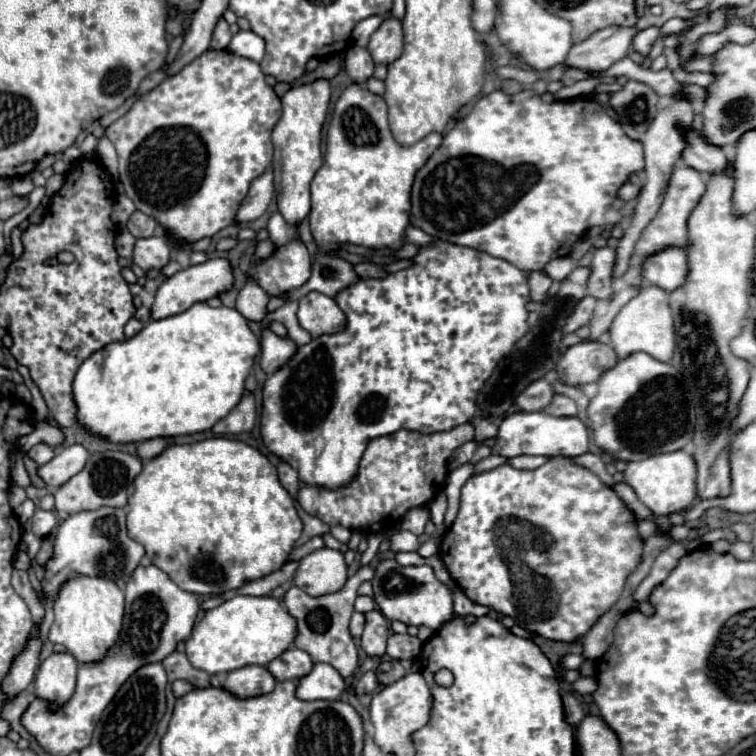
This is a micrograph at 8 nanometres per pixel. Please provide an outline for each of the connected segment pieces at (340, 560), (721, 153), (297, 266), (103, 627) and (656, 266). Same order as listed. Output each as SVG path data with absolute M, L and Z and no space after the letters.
M328 547L312 551L304 559L300 559L300 565L294 575L294 583L312 597L338 591L346 583L346 579L348 565L344 561L344 555Z
M684 131L684 139L686 139L686 147L682 151L682 163L702 171L706 175L726 169L732 155L734 155L734 147L712 147L710 143L706 143L702 131Z
M300 241L276 249L266 263L252 265L248 277L254 277L270 295L282 295L304 285L310 277L310 257Z
M74 577L62 585L54 603L54 615L56 619L54 625L50 627L48 639L52 643L64 645L76 657L78 663L94 663L96 659L104 659L108 647L112 647L112 643L116 643L116 639L120 637L120 627L124 617L124 593L112 581L100 577Z
M666 247L664 251L656 251L656 255L648 255L642 263L642 277L664 291L674 291L680 287L686 271L688 259L686 249L682 247Z

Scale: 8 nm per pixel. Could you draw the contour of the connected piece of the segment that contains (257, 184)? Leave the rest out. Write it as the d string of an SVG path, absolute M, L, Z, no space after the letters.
M268 167L268 171L264 171L264 175L260 175L252 181L250 191L240 205L240 211L236 217L238 223L258 219L270 205L272 197L274 197L274 169Z

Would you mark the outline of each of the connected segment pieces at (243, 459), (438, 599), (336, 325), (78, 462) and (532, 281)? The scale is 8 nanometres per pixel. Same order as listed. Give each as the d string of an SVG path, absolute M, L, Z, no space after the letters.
M210 437L210 439L198 441L198 443L188 443L188 445L172 445L172 447L166 447L158 457L148 459L148 463L144 463L142 473L134 479L134 483L128 491L126 511L128 511L128 515L126 515L128 537L142 543L146 549L146 555L152 559L152 563L156 567L160 567L164 573L168 573L168 577L178 587L182 587L184 591L196 593L196 595L222 595L226 591L240 589L248 581L262 579L262 577L270 575L272 571L282 567L282 563L288 559L288 555L294 549L294 543L298 541L298 537L302 533L302 521L294 509L294 499L280 485L278 475L276 475L276 467L258 449L254 449L242 441L226 439L226 437Z
M384 559L376 567L376 575L372 579L374 601L378 603L382 615L390 621L402 621L406 625L426 625L434 631L440 629L442 623L448 623L454 615L452 611L452 593L446 585L442 585L430 565L410 565L404 567L394 559Z
M310 291L300 299L298 323L312 337L320 337L324 333L340 331L344 327L344 313L332 297Z
M82 445L62 447L46 465L38 467L38 475L48 487L60 487L68 479L72 479L72 475L80 473L86 461L88 461L88 451Z
M532 271L528 277L528 285L530 285L530 297L536 303L542 303L546 299L546 293L552 285L552 279L544 273L544 271Z

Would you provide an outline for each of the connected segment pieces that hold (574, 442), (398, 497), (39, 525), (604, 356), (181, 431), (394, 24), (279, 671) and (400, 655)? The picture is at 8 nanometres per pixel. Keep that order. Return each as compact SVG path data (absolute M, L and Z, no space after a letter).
M516 411L504 417L492 453L504 457L518 457L518 455L544 455L544 457L576 457L588 451L588 429L578 417L554 417L544 411Z
M464 423L442 433L418 433L396 431L376 437L368 443L356 477L352 483L326 489L318 485L304 485L298 491L298 503L302 509L328 525L342 525L348 529L360 529L366 533L384 533L398 527L404 513L412 507L428 505L438 493L444 491L448 477L448 459L452 453L474 439L474 425Z
M36 509L34 517L32 517L32 531L38 537L46 537L54 531L56 527L56 517L52 511L44 511L44 509Z
M596 341L576 343L568 347L562 359L556 363L556 371L562 383L576 387L598 381L604 371L616 365L616 361L618 357L610 345Z
M194 303L188 311L178 313L178 315L170 315L166 319L158 319L158 321L150 321L140 333L136 333L134 337L126 339L126 341L116 341L110 343L106 347L102 347L100 351L92 353L78 369L74 383L72 383L72 399L76 403L76 421L78 425L88 431L90 435L98 435L104 437L116 445L126 445L126 443L142 443L148 439L156 439L156 437L178 437L178 435L194 435L194 433L202 433L206 429L212 429L220 419L224 419L230 409L240 401L242 393L244 393L244 379L248 377L252 365L254 365L254 357L258 353L260 345L258 339L254 337L254 333L250 331L250 327L246 325L246 319L230 307L208 307L206 303Z
M388 17L372 33L368 51L374 63L392 63L402 53L402 23L396 17Z
M290 647L288 651L284 651L284 655L272 659L272 663L268 663L268 671L278 679L300 679L304 677L308 671L312 669L312 659L306 651L300 651L298 647Z
M408 633L390 635L388 647L386 647L386 655L390 659L416 659L420 651L422 651L422 641Z

